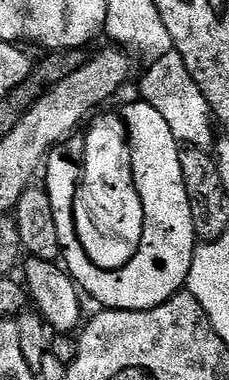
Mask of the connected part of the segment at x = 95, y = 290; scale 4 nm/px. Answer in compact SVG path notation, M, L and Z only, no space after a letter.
M135 101L124 109L121 123L125 128L127 145L131 148L131 182L135 184L137 206L143 216L141 245L121 270L104 271L92 256L85 253L75 232L75 192L81 182L82 138L71 137L58 147L51 148L45 160L45 190L49 205L53 205L53 221L57 221L59 250L67 274L104 308L112 311L144 311L159 307L186 288L197 240L189 193L181 173L180 142L174 139L172 130L161 114L142 101Z

